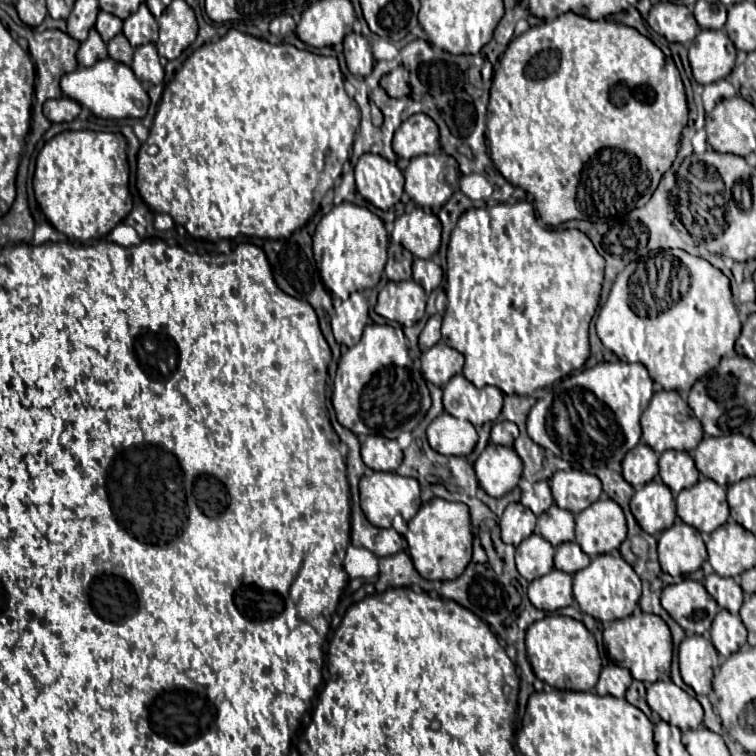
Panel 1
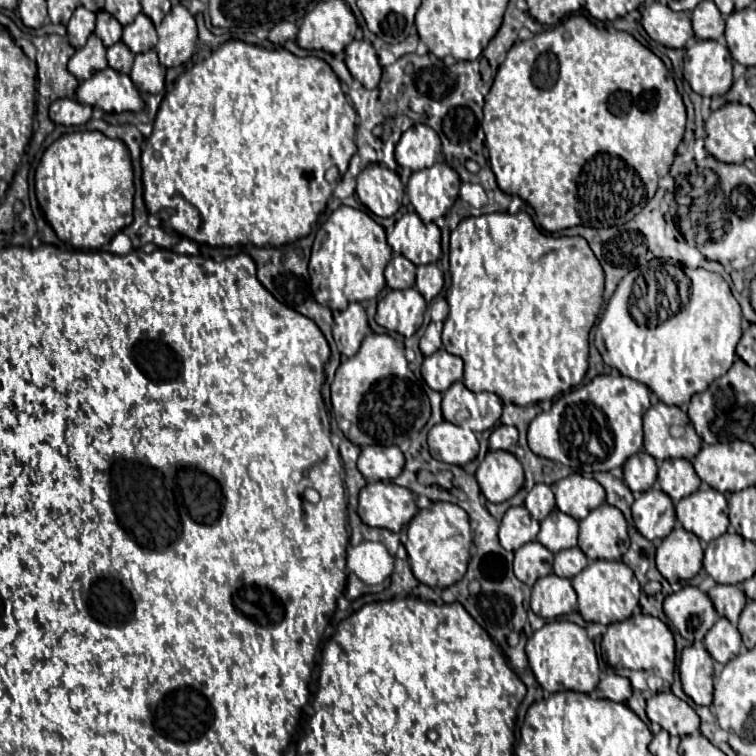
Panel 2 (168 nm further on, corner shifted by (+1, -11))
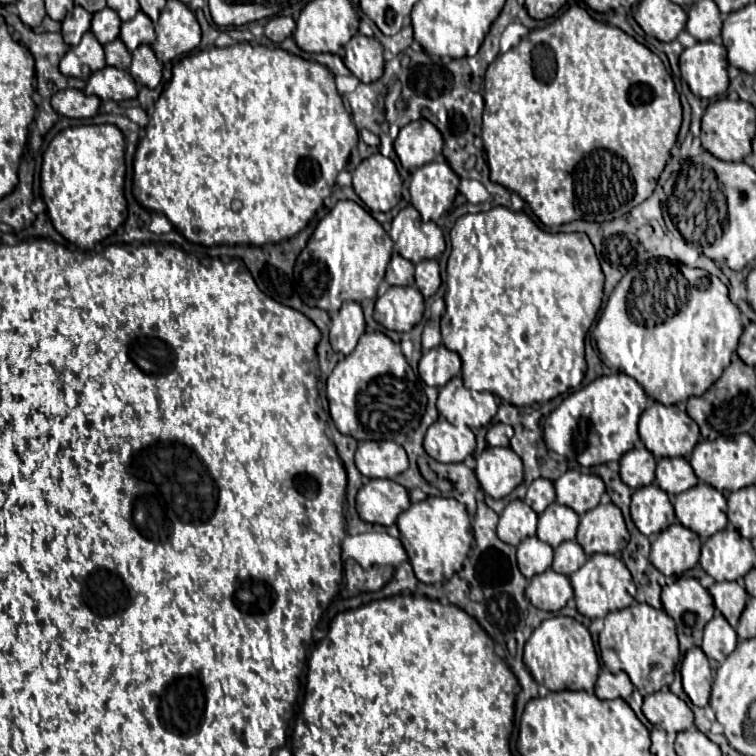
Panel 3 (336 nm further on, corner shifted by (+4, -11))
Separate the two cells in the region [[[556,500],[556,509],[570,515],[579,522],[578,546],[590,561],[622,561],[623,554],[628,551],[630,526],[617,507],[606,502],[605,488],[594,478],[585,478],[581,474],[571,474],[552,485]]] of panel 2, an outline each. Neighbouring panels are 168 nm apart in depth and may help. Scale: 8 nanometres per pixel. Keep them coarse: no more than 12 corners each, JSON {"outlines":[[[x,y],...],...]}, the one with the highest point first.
{"outlines":[[[571,474],[552,485],[556,509],[576,521],[606,502],[594,478]],[[604,502],[579,521],[588,560],[622,561],[630,526]]]}

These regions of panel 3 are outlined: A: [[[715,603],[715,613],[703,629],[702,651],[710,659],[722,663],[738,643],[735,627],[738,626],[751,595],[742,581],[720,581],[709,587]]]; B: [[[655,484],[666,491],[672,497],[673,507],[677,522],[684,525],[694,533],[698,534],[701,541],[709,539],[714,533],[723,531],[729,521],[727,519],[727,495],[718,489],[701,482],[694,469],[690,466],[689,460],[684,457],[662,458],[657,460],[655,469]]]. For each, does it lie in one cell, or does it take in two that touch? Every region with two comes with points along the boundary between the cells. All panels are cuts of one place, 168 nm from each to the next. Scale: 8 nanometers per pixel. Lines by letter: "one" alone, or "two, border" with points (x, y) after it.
A: two, border (715, 610), (724, 618), (734, 628)
B: two, border (699, 480), (687, 490), (672, 497)

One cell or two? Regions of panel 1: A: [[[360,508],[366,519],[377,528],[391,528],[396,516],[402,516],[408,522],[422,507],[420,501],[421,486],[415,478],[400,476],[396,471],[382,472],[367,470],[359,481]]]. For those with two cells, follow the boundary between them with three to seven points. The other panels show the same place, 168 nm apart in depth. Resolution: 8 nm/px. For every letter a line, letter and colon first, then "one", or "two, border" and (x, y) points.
A: one

